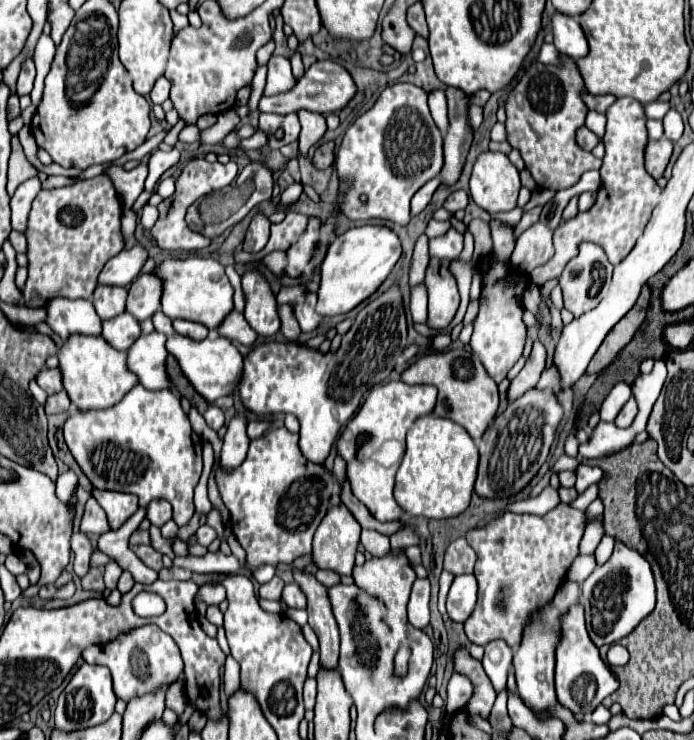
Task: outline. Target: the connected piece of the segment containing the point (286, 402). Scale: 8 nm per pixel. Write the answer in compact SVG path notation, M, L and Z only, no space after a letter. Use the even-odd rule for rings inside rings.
M394 285L358 313L336 353L310 351L294 343L254 347L244 359L244 375L236 391L240 393L244 407L254 413L296 415L300 421L298 447L302 455L316 465L324 465L338 433L356 415L368 391L386 381L392 373L402 355L402 347L406 347L406 315L400 291Z

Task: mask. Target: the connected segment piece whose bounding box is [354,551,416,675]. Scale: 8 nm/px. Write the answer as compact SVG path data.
M390 551L390 555L386 557L372 557L368 559L362 567L354 567L354 581L370 591L370 595L376 595L384 601L386 609L388 609L388 615L386 615L386 623L390 625L390 629L394 631L394 635L400 639L400 649L396 653L396 673L398 675L404 675L406 673L406 661L408 661L408 655L410 655L410 649L408 649L408 643L404 639L404 627L406 627L406 601L410 597L410 589L412 589L412 583L414 583L414 577L416 573L412 571L408 559L402 555L402 551Z

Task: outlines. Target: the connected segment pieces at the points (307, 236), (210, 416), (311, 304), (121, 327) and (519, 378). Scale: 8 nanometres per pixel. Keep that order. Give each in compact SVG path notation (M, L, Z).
M310 217L310 223L304 231L304 235L286 251L288 255L288 265L286 265L286 273L290 275L290 271L304 271L304 267L310 261L312 255L312 247L318 239L318 229L320 229L320 221L316 217Z
M210 405L210 409L204 413L204 419L206 419L206 423L208 423L214 431L218 431L218 429L224 425L224 413L222 413L222 409L218 409L216 405Z
M308 291L302 309L296 313L296 319L298 319L298 323L300 323L300 329L302 329L304 333L314 331L314 329L322 323L322 319L324 319L320 313L316 313L316 301L317 295Z
M122 313L106 321L104 331L102 331L102 337L118 351L128 351L140 335L142 335L140 321L136 321L134 315L130 313Z
M536 341L534 349L532 349L532 355L528 357L524 369L510 383L508 401L518 399L518 397L522 397L522 393L532 389L538 383L544 367L546 367L546 349L544 349L544 345L540 341Z

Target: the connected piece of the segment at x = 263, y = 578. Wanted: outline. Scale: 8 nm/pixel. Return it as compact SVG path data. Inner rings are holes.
M262 565L260 569L256 567L254 571L250 571L252 573L252 577L260 583L260 585L264 585L264 583L268 583L272 577L274 577L274 573L276 573L276 567L274 565Z

